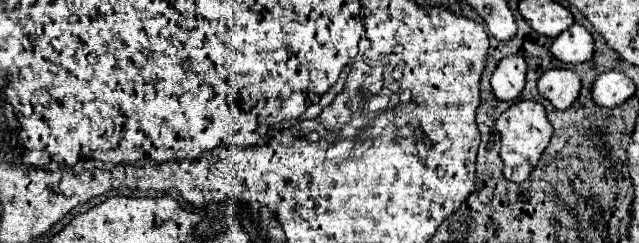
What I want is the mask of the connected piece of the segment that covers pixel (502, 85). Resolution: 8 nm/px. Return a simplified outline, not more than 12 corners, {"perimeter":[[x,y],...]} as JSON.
{"perimeter":[[502,58],[490,80],[494,96],[516,100],[524,88],[526,62]]}

